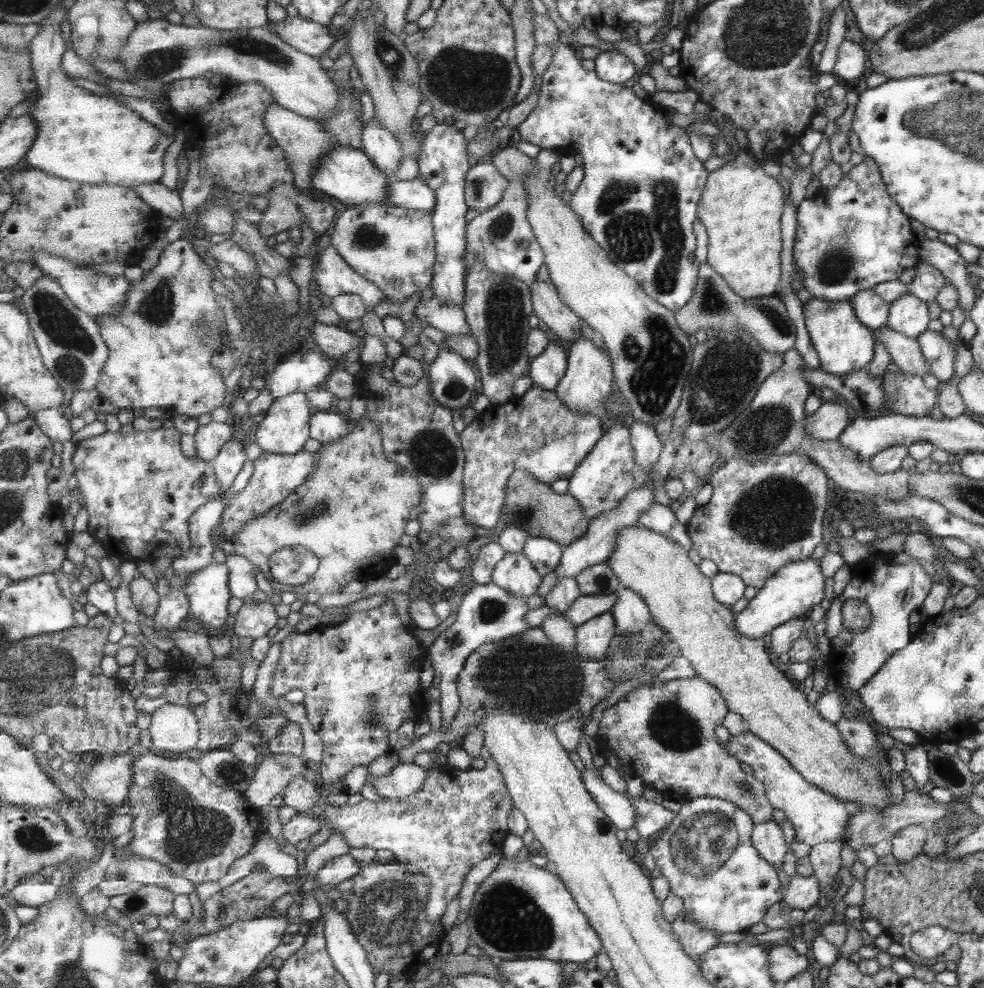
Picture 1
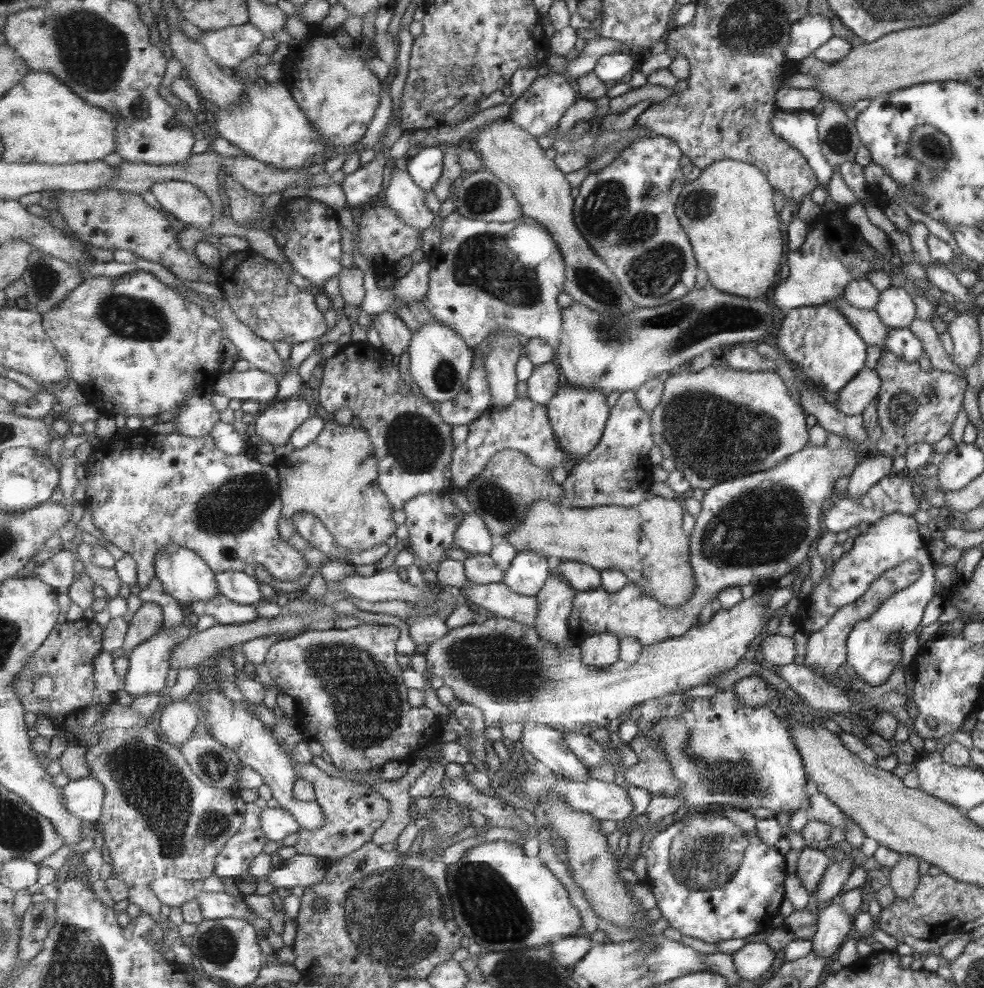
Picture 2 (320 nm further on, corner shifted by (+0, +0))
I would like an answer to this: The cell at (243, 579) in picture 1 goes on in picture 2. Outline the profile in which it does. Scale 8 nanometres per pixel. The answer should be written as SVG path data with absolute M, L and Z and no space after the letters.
M225 571L216 574L219 593L236 604L255 605L264 601L259 582L245 572Z

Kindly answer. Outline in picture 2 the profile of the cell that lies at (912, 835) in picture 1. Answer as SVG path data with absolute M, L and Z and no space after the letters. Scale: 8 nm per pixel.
M901 853L898 863L891 867L888 886L897 899L910 898L919 885L917 859L914 855Z

